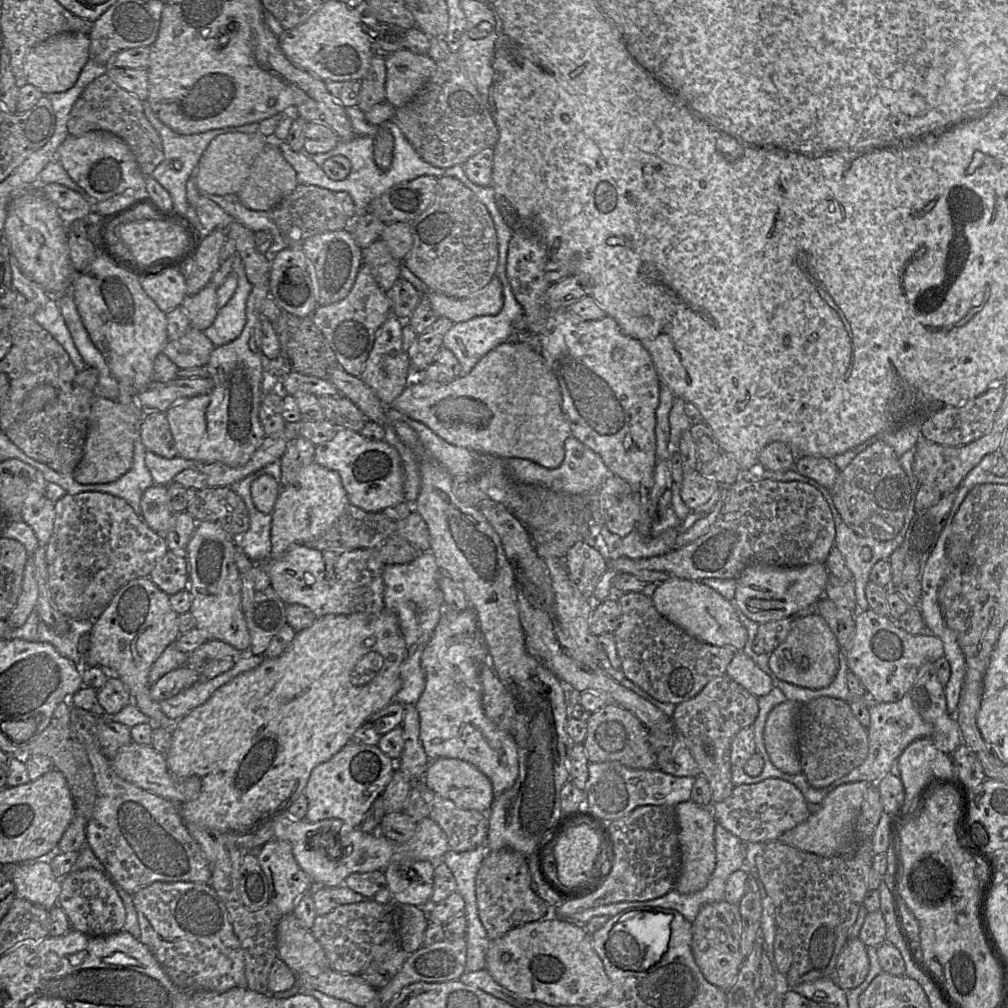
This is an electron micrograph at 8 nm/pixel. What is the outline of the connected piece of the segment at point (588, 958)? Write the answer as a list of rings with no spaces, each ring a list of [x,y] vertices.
[[[550,913],[549,917],[525,923],[490,940],[485,969],[498,984],[520,997],[551,1006],[591,1007],[609,992],[611,981],[585,927],[556,917]]]

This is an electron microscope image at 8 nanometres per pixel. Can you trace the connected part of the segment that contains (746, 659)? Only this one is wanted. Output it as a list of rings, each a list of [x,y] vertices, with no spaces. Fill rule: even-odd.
[[[736,651],[726,674],[755,697],[766,696],[773,688],[772,678],[763,672],[744,651]]]

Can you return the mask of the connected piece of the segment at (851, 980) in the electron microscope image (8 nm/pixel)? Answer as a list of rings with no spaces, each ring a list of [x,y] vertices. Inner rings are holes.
[[[859,938],[847,939],[836,962],[833,976],[840,988],[849,990],[858,987],[869,972],[866,946]]]

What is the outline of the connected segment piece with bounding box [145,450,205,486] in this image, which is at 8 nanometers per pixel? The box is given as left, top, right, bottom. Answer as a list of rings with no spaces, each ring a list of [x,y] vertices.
[[[147,450],[145,452],[145,464],[153,478],[154,484],[159,486],[168,486],[174,477],[184,470],[195,470],[205,465],[204,463],[187,460],[179,456],[167,459]]]

